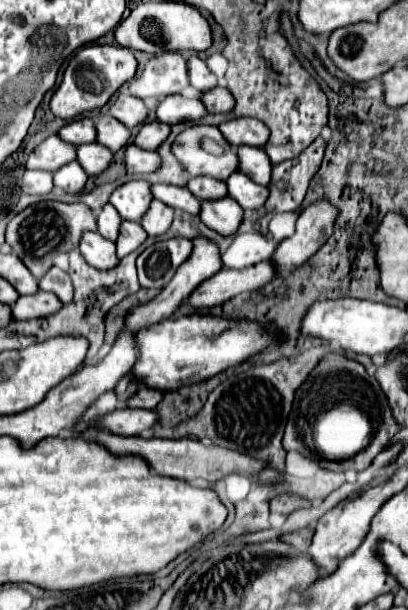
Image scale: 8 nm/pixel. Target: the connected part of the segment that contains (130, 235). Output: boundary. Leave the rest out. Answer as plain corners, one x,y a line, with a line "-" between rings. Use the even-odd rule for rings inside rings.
125,220
121,224
119,238
117,238
117,258
125,258
133,250
137,250
147,238
149,236
147,236
147,232
143,230
143,226
139,222
127,222

